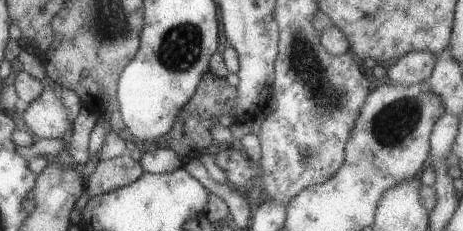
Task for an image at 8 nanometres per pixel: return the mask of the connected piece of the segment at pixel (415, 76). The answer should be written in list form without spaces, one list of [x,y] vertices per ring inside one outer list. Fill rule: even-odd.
[[[412,51],[387,66],[387,80],[398,85],[413,85],[428,81],[437,63],[430,51]]]

